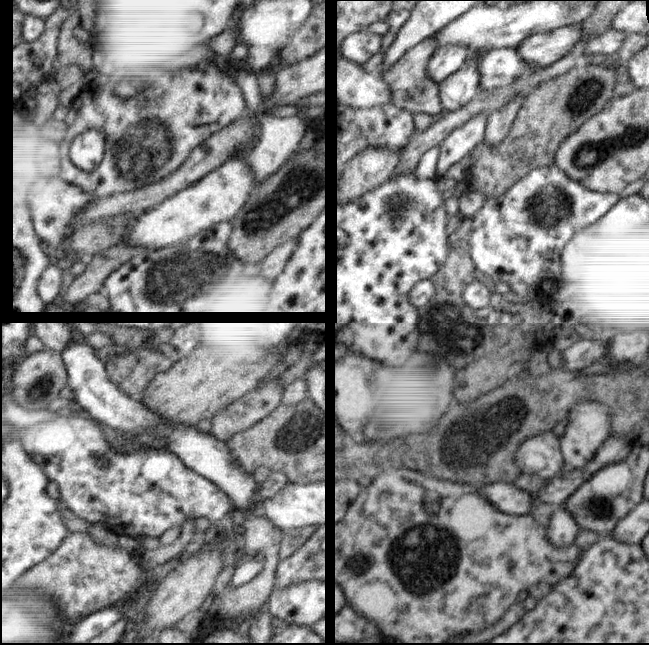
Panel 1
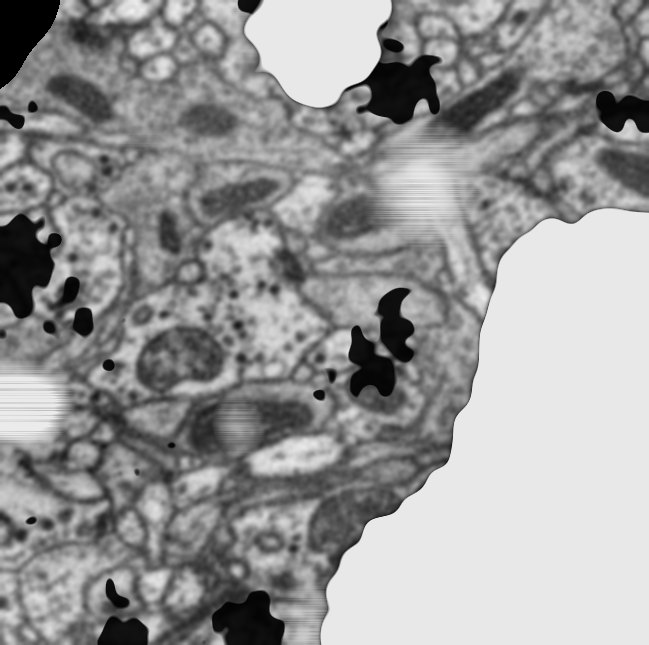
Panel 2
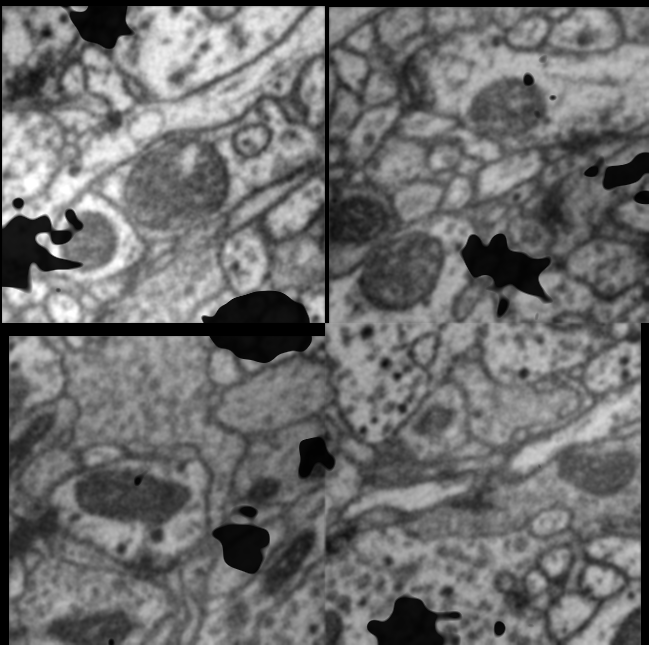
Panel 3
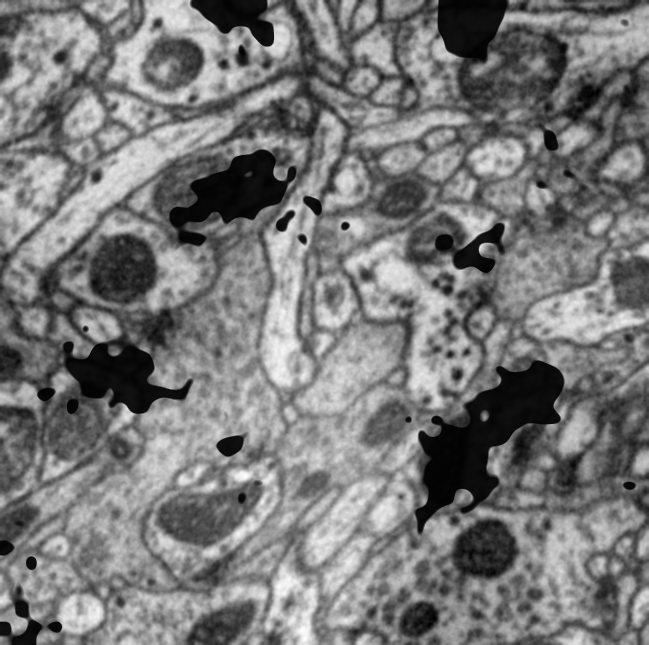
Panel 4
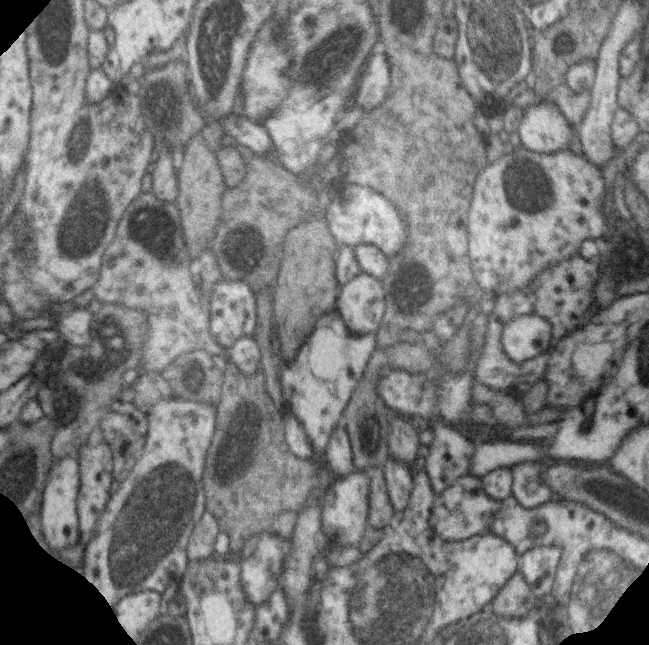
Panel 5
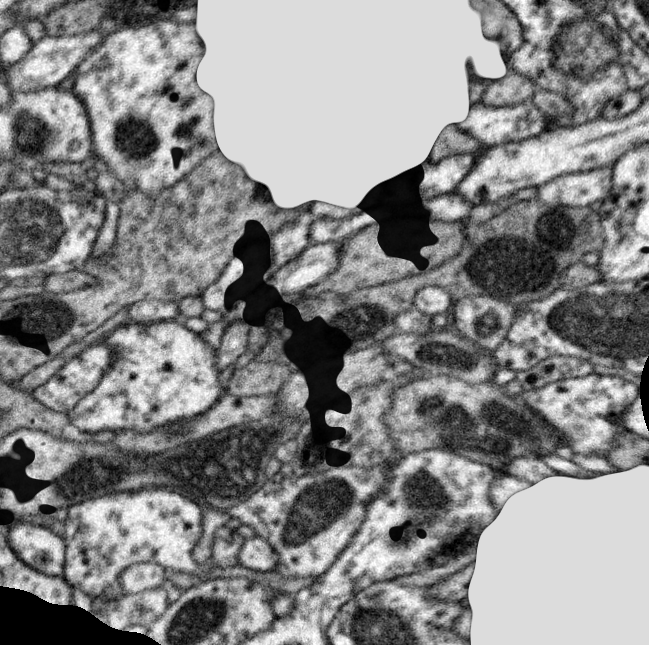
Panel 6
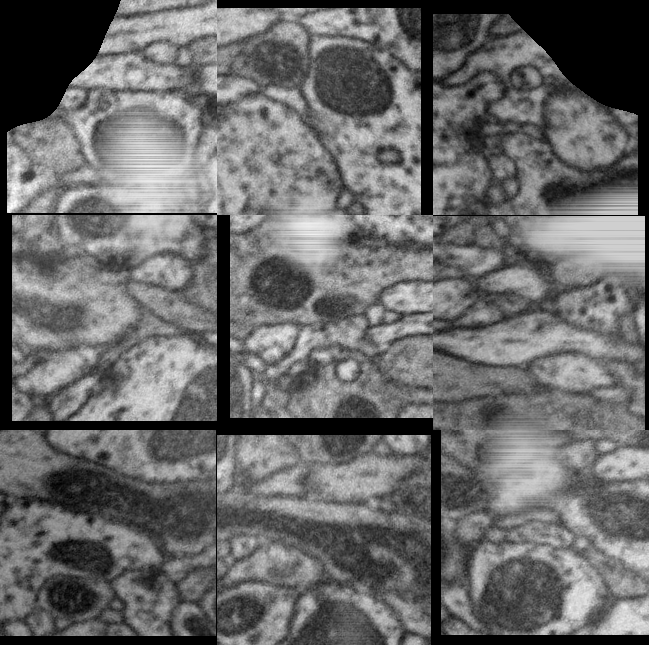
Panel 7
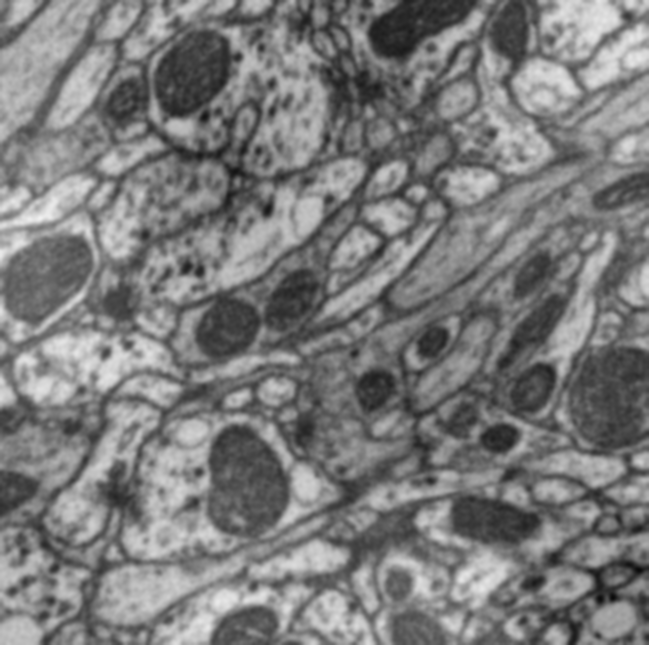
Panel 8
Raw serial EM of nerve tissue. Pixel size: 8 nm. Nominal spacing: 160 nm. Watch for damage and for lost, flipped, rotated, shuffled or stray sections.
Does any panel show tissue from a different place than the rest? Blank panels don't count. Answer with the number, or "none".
none

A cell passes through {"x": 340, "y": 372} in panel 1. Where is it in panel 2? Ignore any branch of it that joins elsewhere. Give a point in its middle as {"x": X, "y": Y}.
{"x": 300, "y": 209}

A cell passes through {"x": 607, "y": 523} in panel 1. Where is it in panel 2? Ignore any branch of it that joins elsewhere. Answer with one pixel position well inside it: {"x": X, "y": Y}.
{"x": 140, "y": 4}

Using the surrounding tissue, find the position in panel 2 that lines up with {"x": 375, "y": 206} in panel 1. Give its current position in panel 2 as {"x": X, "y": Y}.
{"x": 187, "y": 374}

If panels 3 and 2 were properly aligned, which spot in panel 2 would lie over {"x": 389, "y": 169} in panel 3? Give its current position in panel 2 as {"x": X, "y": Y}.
{"x": 162, "y": 463}

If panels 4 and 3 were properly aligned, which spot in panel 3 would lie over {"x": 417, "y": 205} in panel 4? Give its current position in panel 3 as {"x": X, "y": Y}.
{"x": 389, "y": 232}

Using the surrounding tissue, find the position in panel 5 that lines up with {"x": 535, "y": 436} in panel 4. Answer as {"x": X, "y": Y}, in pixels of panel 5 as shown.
{"x": 118, "y": 335}

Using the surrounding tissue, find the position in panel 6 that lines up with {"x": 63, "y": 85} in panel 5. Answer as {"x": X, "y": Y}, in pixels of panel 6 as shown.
{"x": 261, "y": 582}

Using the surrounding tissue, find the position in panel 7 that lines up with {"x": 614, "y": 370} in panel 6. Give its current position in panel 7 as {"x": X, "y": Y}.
{"x": 589, "y": 549}

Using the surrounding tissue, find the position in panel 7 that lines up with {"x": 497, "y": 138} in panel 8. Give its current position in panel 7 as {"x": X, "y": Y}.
{"x": 594, "y": 325}

